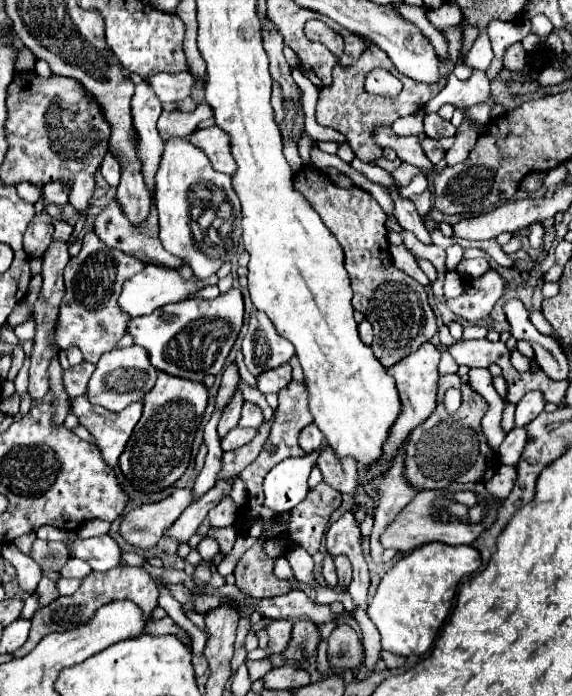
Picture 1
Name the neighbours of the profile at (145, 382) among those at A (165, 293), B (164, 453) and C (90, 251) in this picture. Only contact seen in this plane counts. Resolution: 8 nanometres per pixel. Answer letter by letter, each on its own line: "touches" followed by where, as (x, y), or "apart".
A: apart
B: touches (152, 386)
C: touches (105, 352)

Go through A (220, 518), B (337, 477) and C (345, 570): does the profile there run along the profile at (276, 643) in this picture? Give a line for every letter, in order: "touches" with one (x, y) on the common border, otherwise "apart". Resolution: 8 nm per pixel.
A: apart
B: apart
C: apart

